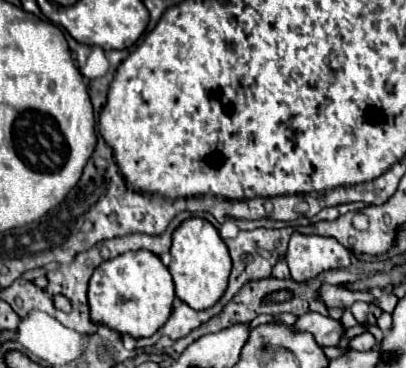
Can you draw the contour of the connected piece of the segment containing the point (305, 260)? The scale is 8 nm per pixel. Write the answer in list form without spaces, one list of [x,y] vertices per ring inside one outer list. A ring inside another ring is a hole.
[[[295,233],[289,241],[285,261],[291,269],[291,279],[305,283],[325,269],[347,269],[351,265],[351,251],[331,237]]]

